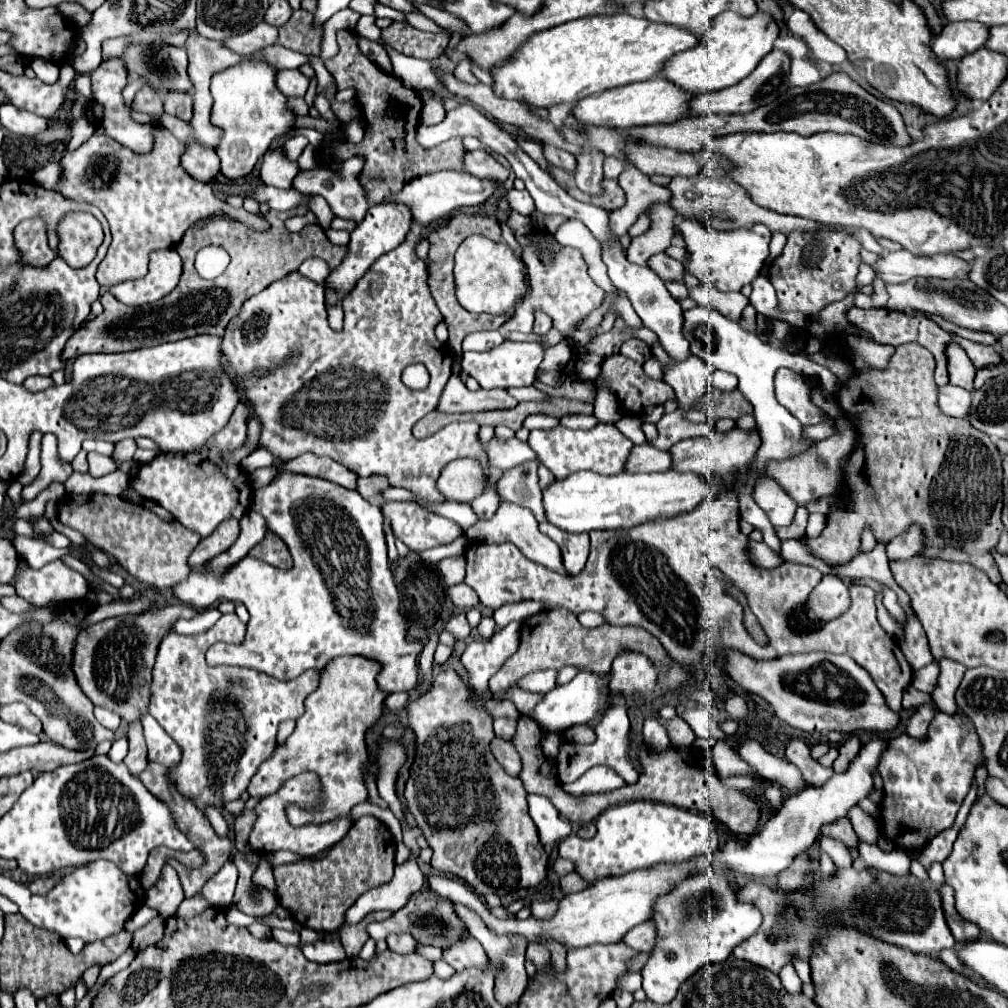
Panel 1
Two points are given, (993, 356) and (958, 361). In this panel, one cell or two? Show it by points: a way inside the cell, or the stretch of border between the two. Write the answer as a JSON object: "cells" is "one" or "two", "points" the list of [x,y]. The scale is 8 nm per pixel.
{"cells":"two","points":[[953,342],[958,343],[961,347],[963,347],[963,349],[967,352],[967,355],[969,356],[971,363],[978,370]]}

